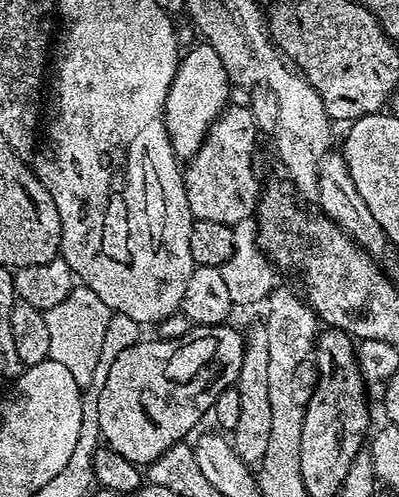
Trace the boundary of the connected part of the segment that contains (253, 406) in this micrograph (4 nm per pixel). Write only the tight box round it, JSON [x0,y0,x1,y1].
[231,323,270,465]

